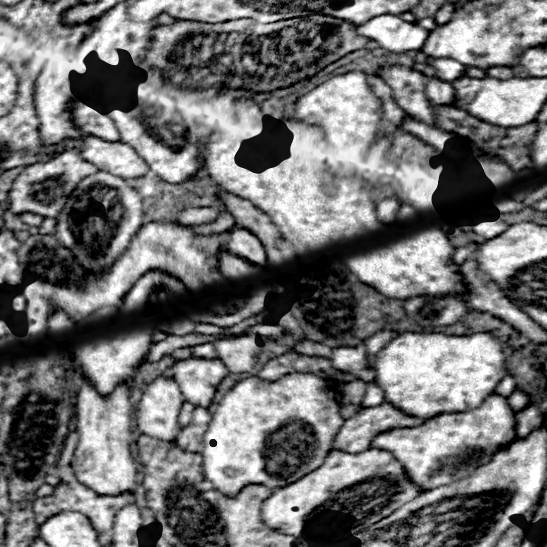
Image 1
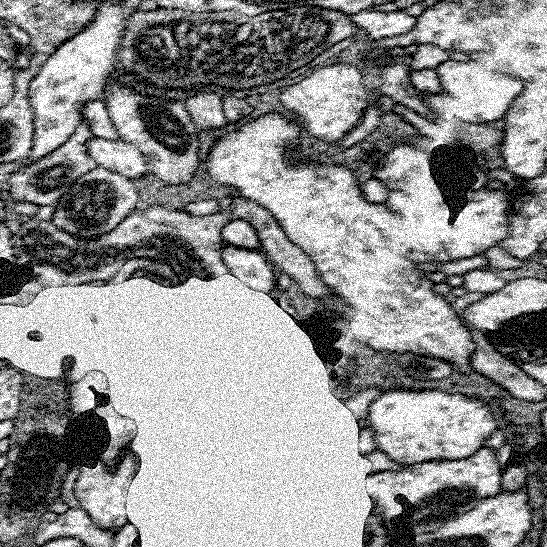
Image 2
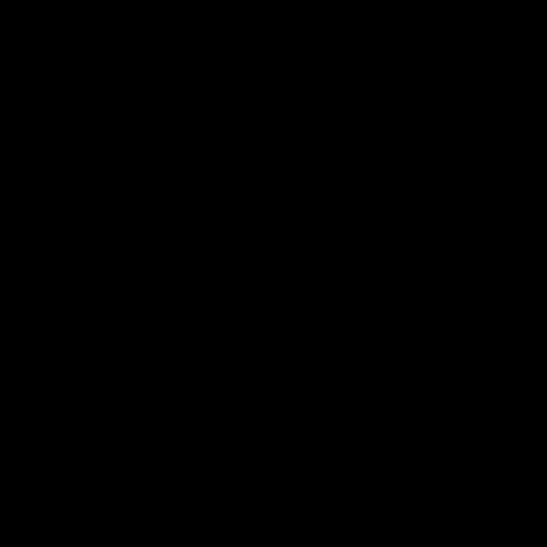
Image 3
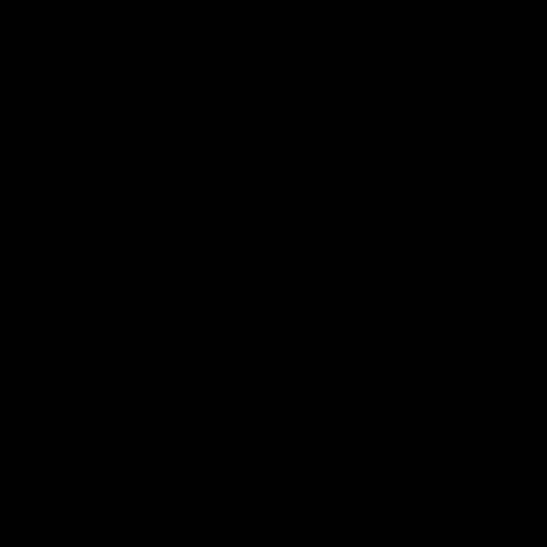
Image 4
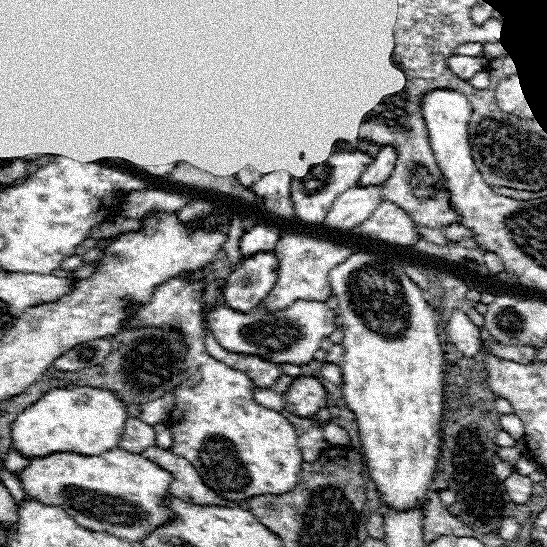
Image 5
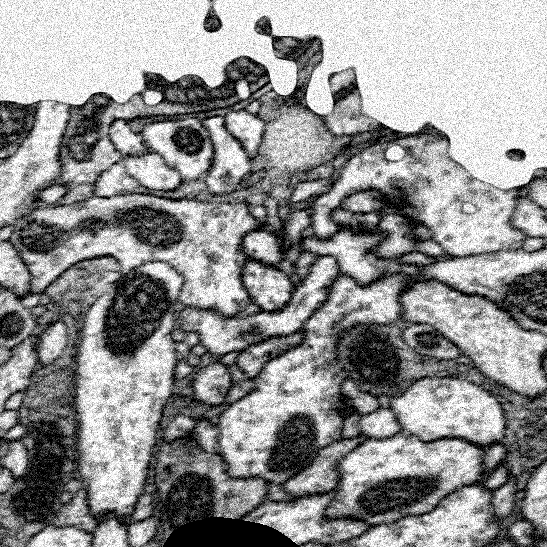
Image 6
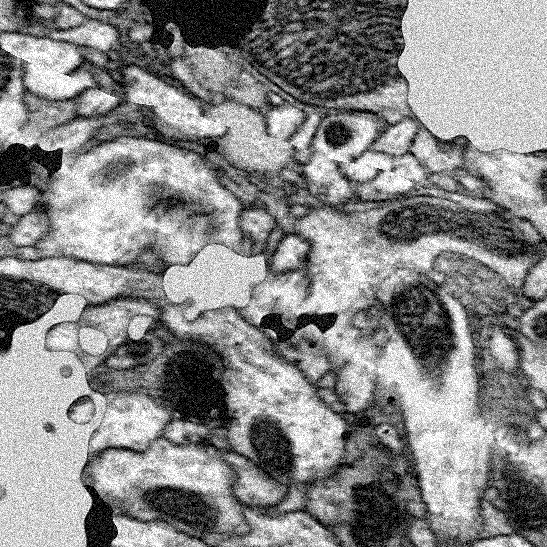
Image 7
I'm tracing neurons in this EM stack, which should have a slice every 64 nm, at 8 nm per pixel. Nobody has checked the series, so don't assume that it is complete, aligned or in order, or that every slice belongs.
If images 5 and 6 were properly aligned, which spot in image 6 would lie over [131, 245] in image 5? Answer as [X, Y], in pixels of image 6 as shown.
[383, 236]

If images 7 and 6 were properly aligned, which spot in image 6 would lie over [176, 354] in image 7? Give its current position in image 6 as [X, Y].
[388, 345]

